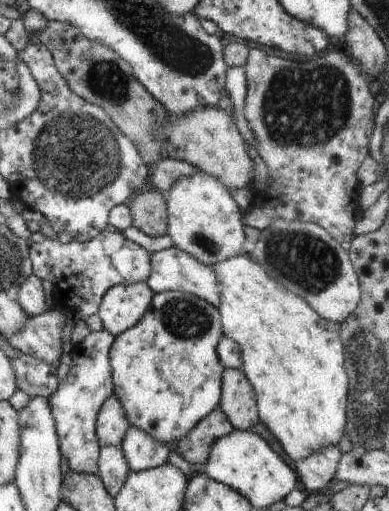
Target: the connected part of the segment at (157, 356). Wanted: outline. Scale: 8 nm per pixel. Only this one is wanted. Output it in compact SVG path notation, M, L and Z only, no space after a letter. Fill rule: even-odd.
M166 291L166 292L159 292L159 293L158 293L158 294L154 294L154 296L153 296L153 299L152 299L152 301L151 301L151 305L150 305L150 306L149 306L149 309L148 309L148 310L147 310L147 313L145 313L145 315L143 315L143 317L142 317L142 318L141 318L141 319L140 319L140 320L139 320L139 323L136 323L136 324L135 324L135 325L134 325L134 326L133 326L133 327L130 327L130 328L129 328L129 329L128 329L128 330L127 330L127 331L124 331L124 332L123 332L123 333L122 333L122 334L119 334L119 335L118 335L118 336L117 336L117 337L116 337L116 338L115 338L115 341L114 341L114 342L113 342L113 345L112 345L112 346L111 346L111 349L110 349L110 353L109 353L109 357L108 357L108 358L109 358L109 363L110 363L110 364L111 364L111 375L112 375L112 382L113 382L113 395L115 395L115 397L116 397L116 398L117 398L117 401L119 401L119 403L121 403L121 407L123 407L123 411L125 411L125 415L126 415L126 416L127 416L127 421L129 421L129 425L130 425L130 427L136 427L136 428L137 428L137 429L141 429L141 431L145 431L145 433L147 433L147 435L151 435L151 437L153 437L153 439L155 439L155 441L161 441L161 443L165 443L165 445L171 445L171 444L174 444L174 443L175 443L175 442L176 442L176 441L179 441L179 439L181 439L181 438L182 438L182 437L185 437L185 435L188 435L188 433L189 433L189 431L191 431L191 430L192 430L192 429L193 429L193 428L194 428L194 427L195 427L195 426L196 426L196 425L197 425L197 423L199 423L199 421L201 421L201 419L203 419L203 418L204 418L204 417L207 417L207 415L209 415L209 413L211 413L211 411L213 411L213 410L214 410L214 409L215 409L215 408L216 408L216 407L217 407L217 406L219 406L219 405L220 405L220 399L221 399L221 385L222 385L222 375L223 375L223 371L224 371L224 368L225 368L225 367L224 367L224 365L223 365L223 364L222 364L222 363L221 363L221 362L220 362L220 361L219 361L219 356L218 356L218 355L217 355L217 345L218 345L218 343L219 343L219 341L221 341L221 337L223 337L223 336L224 336L224 333L223 333L223 328L222 328L222 321L221 321L221 316L220 316L220 313L219 313L219 310L218 310L218 308L217 308L217 306L216 306L216 304L214 304L214 303L212 303L212 302L208 302L208 301L205 301L205 299L201 299L201 297L197 297L197 296L196 296L196 295L193 295L193 294L190 294L190 293L185 293L185 292L182 292L182 291ZM169 347L171 347L171 349L183 349L183 351L185 351L185 367L187 367L187 387L193 387L193 389L191 389L191 393L189 393L189 395L191 395L191 401L189 401L189 407L187 407L187 405L183 405L183 403L185 403L185 395L181 395L181 393L179 393L179 391L175 391L175 389L171 389L171 383L169 383L169 381L167 381L167 379L165 379L165 377L163 377L163 373L161 373L161 369L159 369L159 363L163 363L163 361L167 361L167 351L169 351Z

